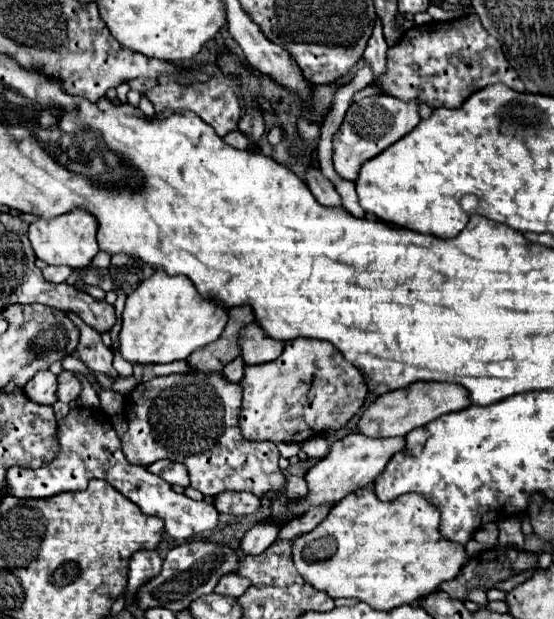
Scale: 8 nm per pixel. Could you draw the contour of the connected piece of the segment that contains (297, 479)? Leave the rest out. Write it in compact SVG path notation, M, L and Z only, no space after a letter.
M288 476L286 486L284 486L284 496L298 500L300 496L306 494L306 482L302 476Z

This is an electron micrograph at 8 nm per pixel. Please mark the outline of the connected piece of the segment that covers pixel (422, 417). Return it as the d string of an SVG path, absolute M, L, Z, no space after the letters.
M416 382L408 388L400 388L396 392L388 392L384 396L378 396L362 414L362 418L356 424L356 430L368 438L394 438L394 436L406 436L410 430L426 426L434 418L458 412L462 408L470 406L470 400L460 388L460 384L428 384L428 382Z

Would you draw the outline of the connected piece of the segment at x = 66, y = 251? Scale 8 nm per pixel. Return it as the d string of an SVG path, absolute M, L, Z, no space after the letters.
M72 210L54 220L34 220L28 228L28 238L36 256L52 266L82 268L88 266L90 260L98 254L96 220L86 210Z

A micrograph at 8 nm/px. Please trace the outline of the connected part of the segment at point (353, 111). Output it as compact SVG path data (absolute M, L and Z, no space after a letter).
M386 94L370 96L370 98L362 98L360 102L354 102L346 112L346 118L340 124L340 130L332 138L332 144L334 144L332 162L334 162L336 174L342 176L344 180L356 180L356 174L366 160L374 158L376 154L380 154L382 150L386 150L388 146L392 146L396 140L400 140L412 128L418 126L420 122L418 110L420 110L418 100L404 102Z

